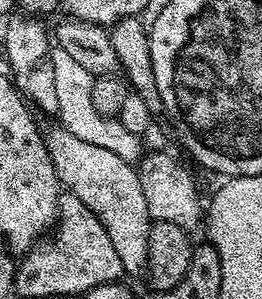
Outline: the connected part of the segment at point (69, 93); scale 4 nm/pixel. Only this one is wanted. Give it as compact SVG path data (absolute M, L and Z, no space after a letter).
M54 46L50 49L50 65L52 74L56 78L56 106L58 107L56 116L60 118L61 127L68 129L76 138L81 138L84 142L92 142L92 146L101 146L103 150L112 150L112 154L117 154L119 158L134 162L143 155L143 141L129 130L124 130L124 126L117 118L100 114L96 110L96 105L92 103L92 86L94 76L83 66L75 61L68 54L68 51Z

